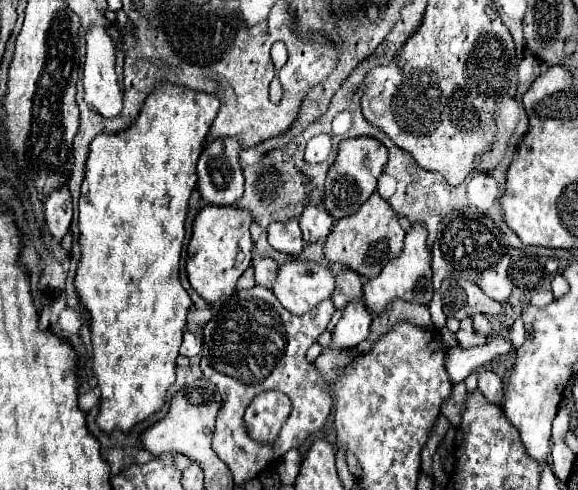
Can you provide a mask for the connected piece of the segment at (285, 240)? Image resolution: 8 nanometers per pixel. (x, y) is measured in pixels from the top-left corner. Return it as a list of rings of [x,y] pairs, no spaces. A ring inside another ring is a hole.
[[[289,219],[285,223],[271,223],[267,231],[269,231],[269,245],[277,251],[297,255],[305,247],[297,219]]]

